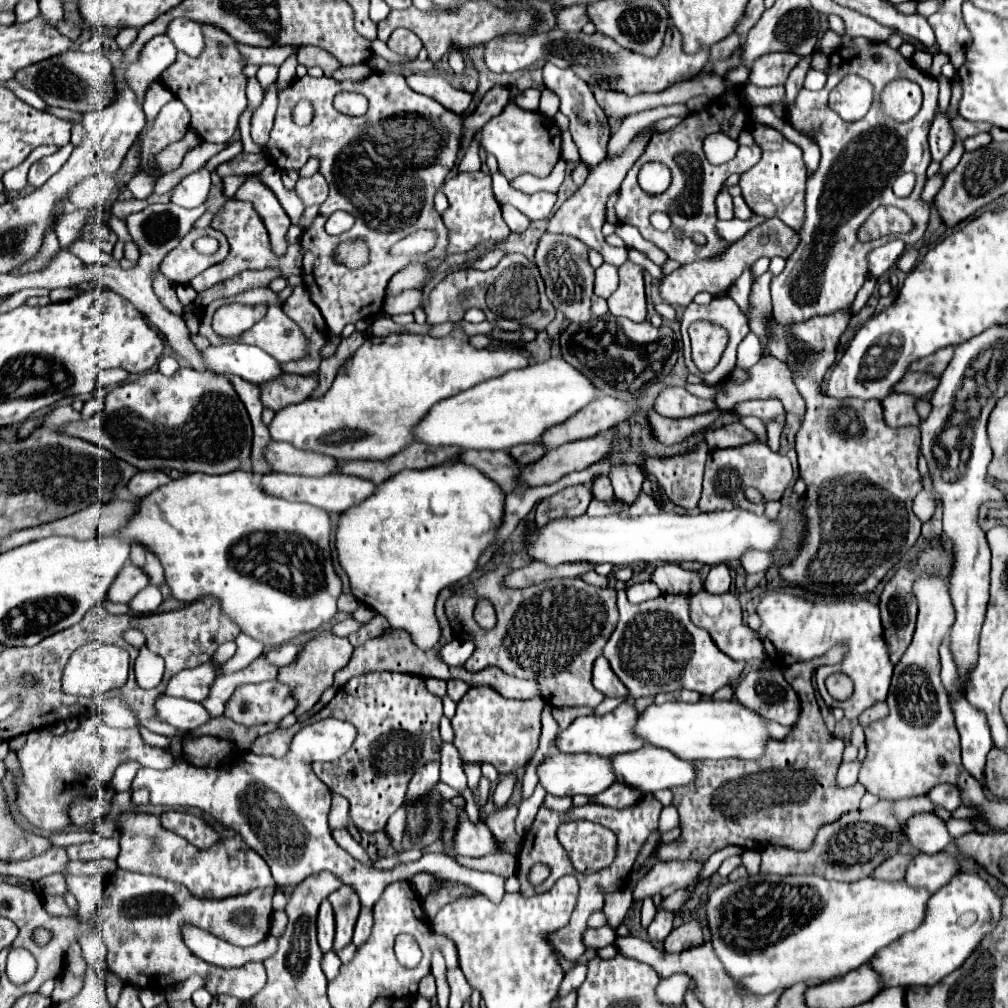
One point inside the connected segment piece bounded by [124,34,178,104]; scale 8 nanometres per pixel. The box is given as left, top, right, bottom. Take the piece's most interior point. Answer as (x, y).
(156, 56)

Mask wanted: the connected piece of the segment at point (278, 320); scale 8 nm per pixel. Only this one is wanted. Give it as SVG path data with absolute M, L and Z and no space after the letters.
M256 288L252 292L242 292L242 294L236 296L236 302L242 302L242 304L262 304L262 302L266 302L268 304L268 314L258 324L254 324L254 328L248 330L248 344L262 348L264 352L268 352L280 364L300 360L300 356L308 354L308 340L304 340L304 332L300 332L300 326L296 322L292 322L282 312L282 306L278 304L276 294L270 288Z

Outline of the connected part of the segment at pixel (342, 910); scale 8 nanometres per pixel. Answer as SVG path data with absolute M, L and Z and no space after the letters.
M328 896L328 900L330 900L330 904L334 908L334 916L336 916L336 940L334 940L334 952L336 952L342 946L352 942L354 924L360 914L360 904L352 902L354 896L346 896L344 900L336 900L336 896Z

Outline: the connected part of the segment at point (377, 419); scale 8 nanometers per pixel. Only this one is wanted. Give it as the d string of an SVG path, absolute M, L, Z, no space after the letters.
M454 330L444 338L422 334L390 334L386 338L366 336L364 344L338 370L330 390L320 398L302 400L276 412L270 422L270 438L288 442L294 448L336 456L336 460L386 460L414 442L412 428L426 416L436 402L456 396L488 378L496 378L508 370L528 366L528 356L518 350L476 350L468 344L462 330Z

